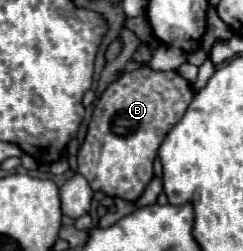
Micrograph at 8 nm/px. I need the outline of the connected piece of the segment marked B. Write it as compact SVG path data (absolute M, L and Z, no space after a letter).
M143 67L123 73L103 91L93 109L87 137L77 151L77 171L95 191L137 201L153 177L153 159L159 145L167 137L167 131L183 119L191 99L191 83L177 71L161 73Z

